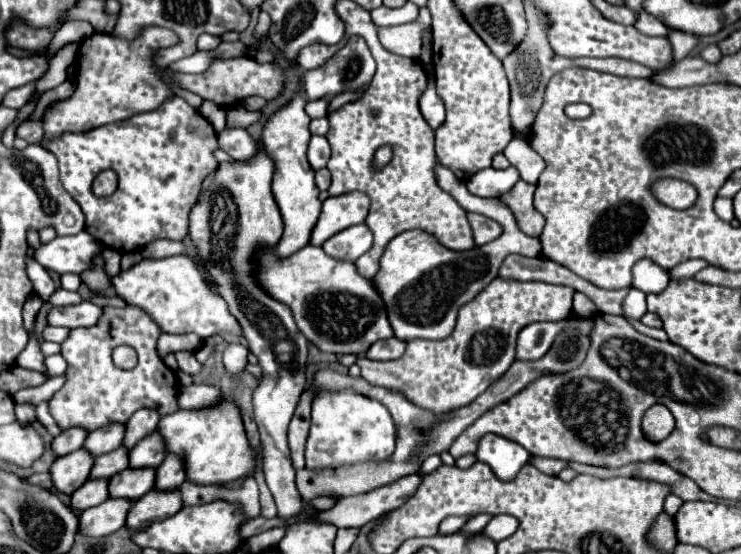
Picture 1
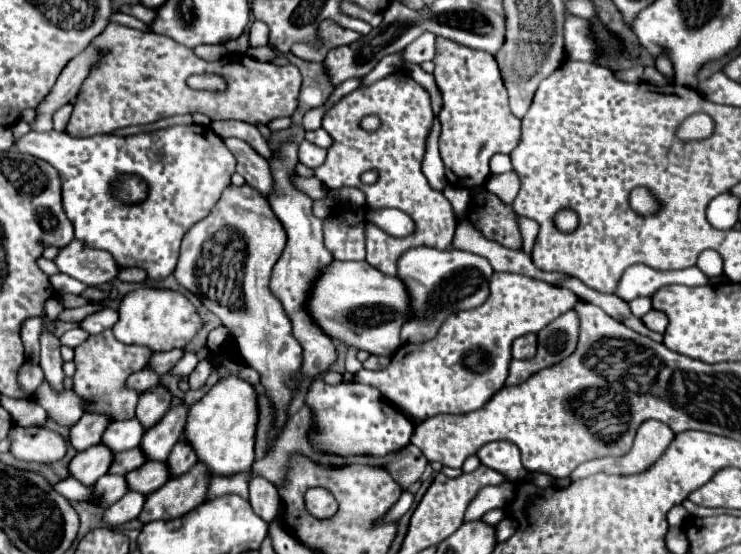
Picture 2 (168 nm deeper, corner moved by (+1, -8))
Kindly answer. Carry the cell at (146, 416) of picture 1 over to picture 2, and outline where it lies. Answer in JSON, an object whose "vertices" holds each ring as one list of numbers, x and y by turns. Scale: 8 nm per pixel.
{"vertices":[[154,386,140,394,136,406,136,418,142,422,144,428,150,428,170,410,170,402,172,402,172,392,164,386]]}

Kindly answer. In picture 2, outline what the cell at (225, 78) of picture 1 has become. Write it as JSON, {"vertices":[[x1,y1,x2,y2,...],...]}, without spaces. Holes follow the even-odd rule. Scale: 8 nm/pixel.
{"vertices":[[116,22,108,24,102,36,92,44,102,44,102,48,106,48,106,60,102,60,102,64,94,68,94,76,82,84,66,126,70,136,108,134,118,128,150,124,160,118,194,112,206,114,210,120,268,124,274,118,292,116,298,106,302,76,294,64,266,64,246,54,226,54,216,62,206,62,168,36,140,32],[192,74,218,74,226,80,226,90,194,90,186,84]]}

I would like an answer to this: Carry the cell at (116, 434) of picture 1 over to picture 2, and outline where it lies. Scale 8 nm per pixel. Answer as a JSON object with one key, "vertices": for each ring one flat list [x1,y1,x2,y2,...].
{"vertices":[[136,418,116,420,116,422,110,424,110,428,104,432,102,442,106,442,106,446,114,448,116,452,122,452,122,450,136,448,136,446,140,444,144,432,146,432,146,428,144,428]]}

